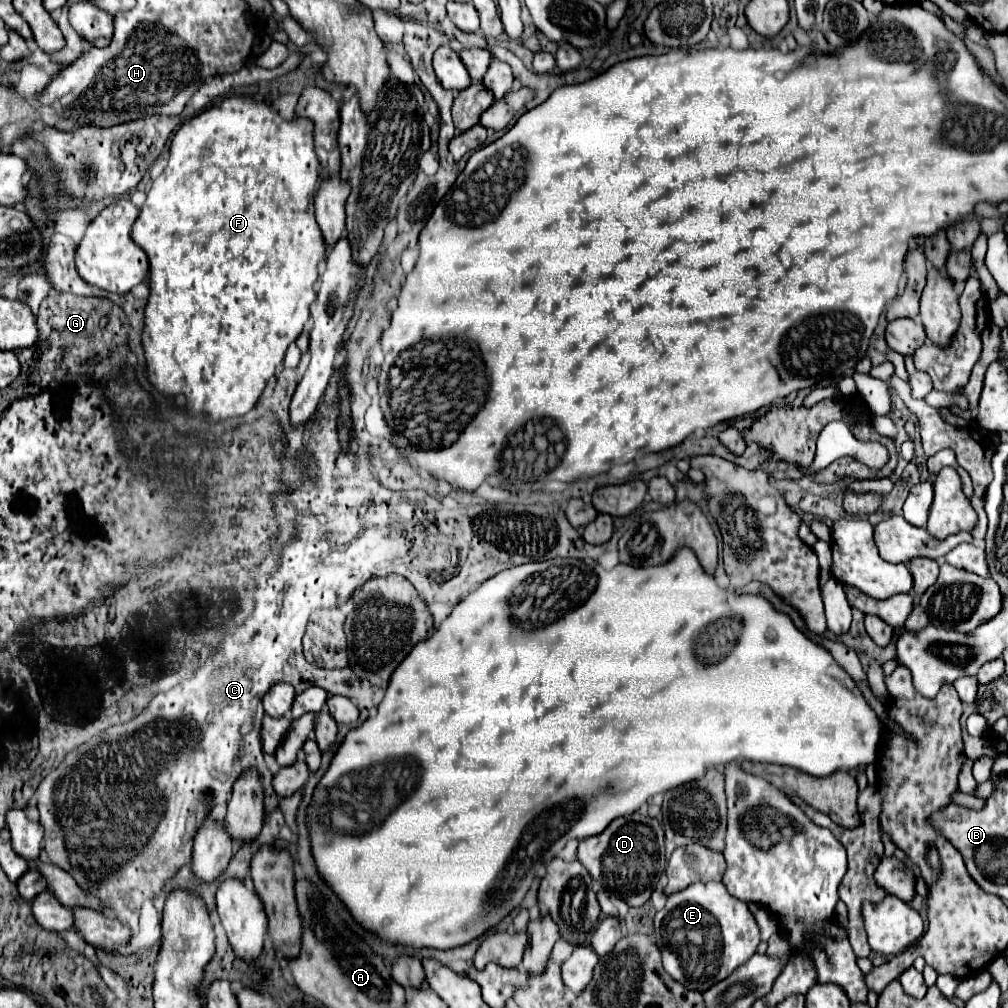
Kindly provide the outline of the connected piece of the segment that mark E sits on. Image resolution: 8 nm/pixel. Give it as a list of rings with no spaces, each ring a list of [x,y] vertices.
[[[697,881],[695,885],[689,885],[683,891],[671,893],[667,897],[665,907],[661,911],[657,911],[655,941],[657,941],[657,947],[661,949],[665,971],[675,981],[685,985],[687,989],[705,991],[711,985],[727,979],[739,965],[747,963],[757,953],[761,935],[759,935],[759,925],[757,925],[753,913],[749,911],[747,903],[731,897],[723,883],[699,883]]]

